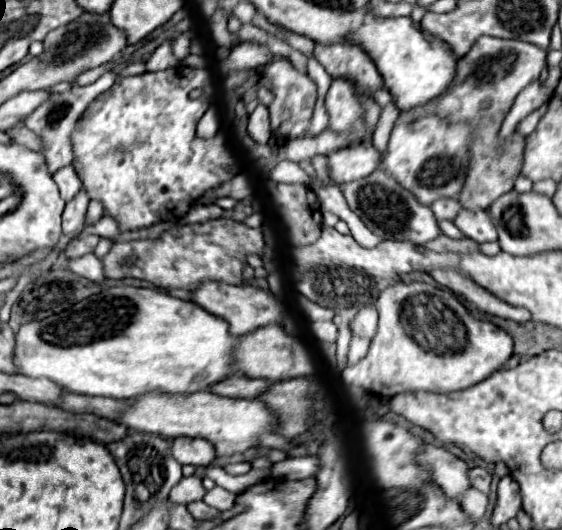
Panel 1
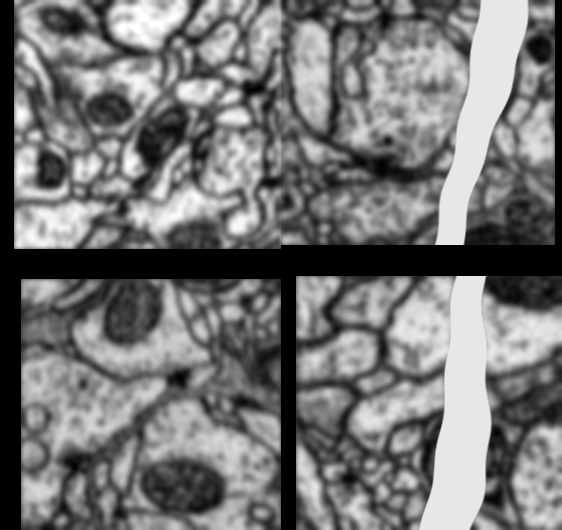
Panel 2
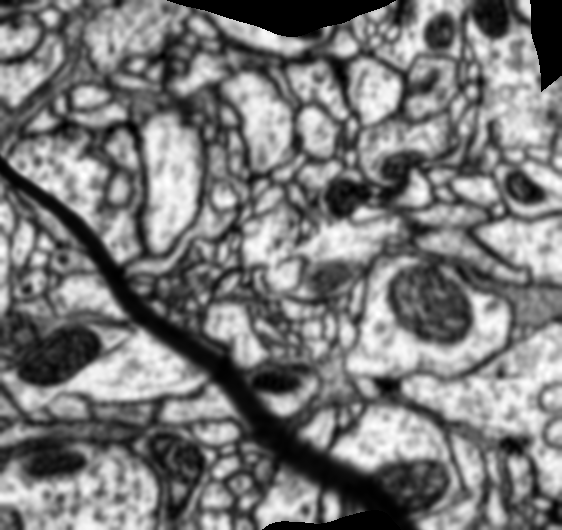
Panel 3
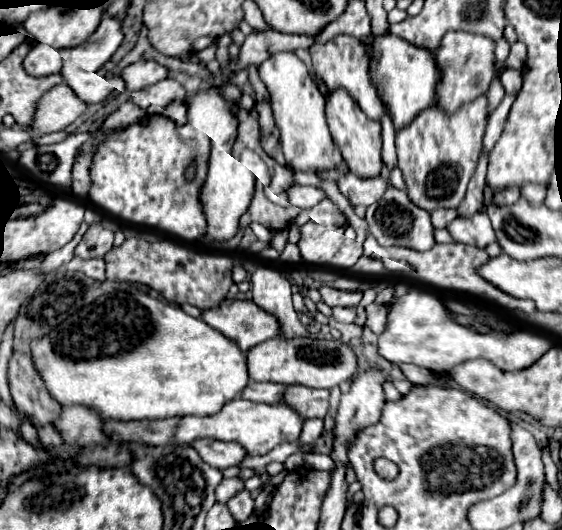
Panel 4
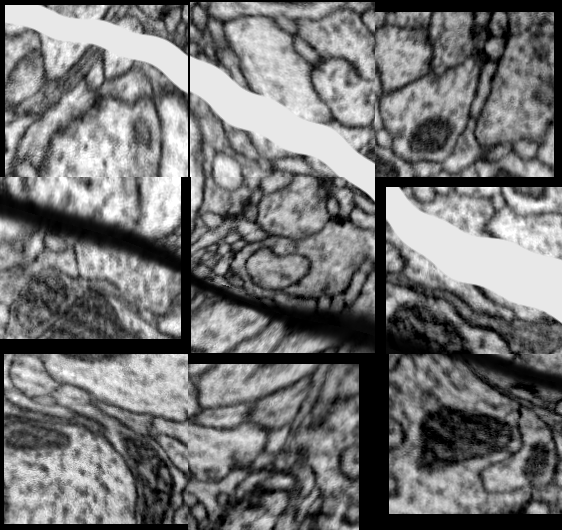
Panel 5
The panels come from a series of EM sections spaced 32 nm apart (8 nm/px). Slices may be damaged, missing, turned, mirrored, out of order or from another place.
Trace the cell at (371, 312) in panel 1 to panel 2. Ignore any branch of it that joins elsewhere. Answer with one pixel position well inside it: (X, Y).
(190, 310)

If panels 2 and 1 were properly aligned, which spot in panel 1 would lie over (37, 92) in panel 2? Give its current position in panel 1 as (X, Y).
(515, 141)

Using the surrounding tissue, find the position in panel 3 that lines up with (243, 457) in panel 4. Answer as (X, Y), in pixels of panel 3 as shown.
(237, 434)

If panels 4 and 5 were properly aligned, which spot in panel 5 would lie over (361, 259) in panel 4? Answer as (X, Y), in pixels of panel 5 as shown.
(328, 221)

